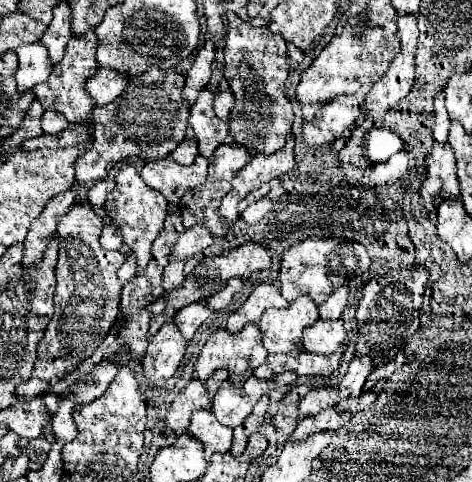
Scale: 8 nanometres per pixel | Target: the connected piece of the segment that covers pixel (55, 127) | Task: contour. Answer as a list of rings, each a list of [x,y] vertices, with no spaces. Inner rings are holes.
[[[45,110],[41,116],[41,128],[45,134],[59,134],[61,130],[67,128],[67,118],[61,112]]]

